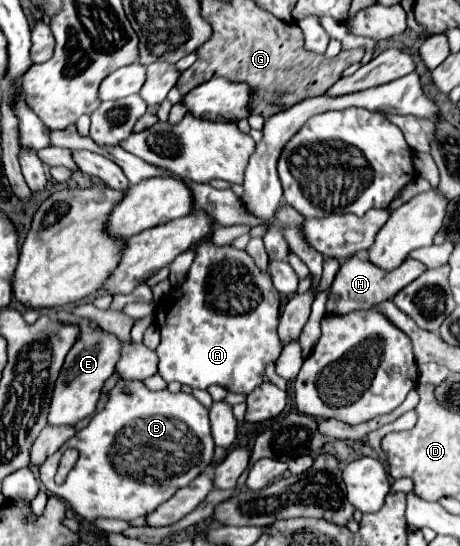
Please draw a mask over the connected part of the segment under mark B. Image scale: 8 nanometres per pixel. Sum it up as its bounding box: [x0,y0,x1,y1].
[40,379,214,523]

